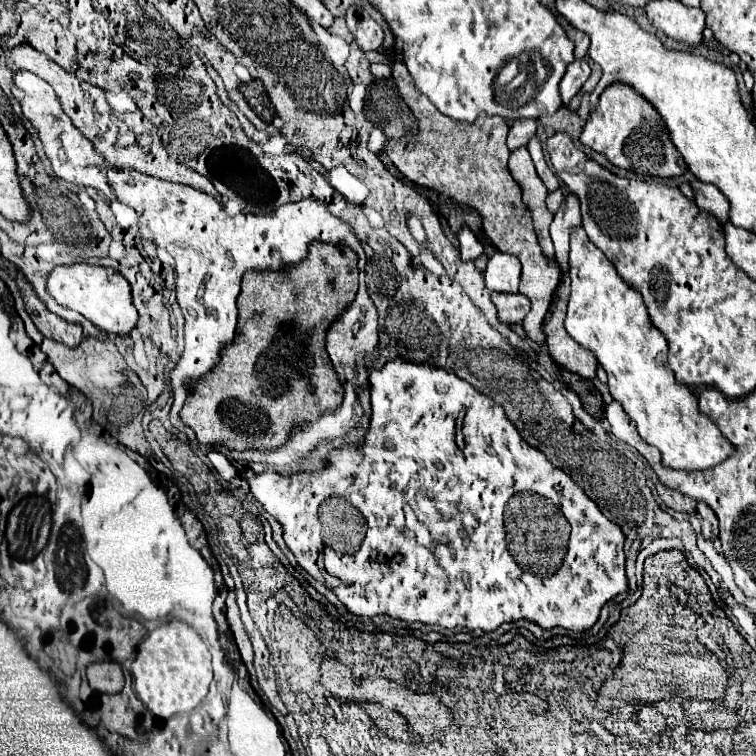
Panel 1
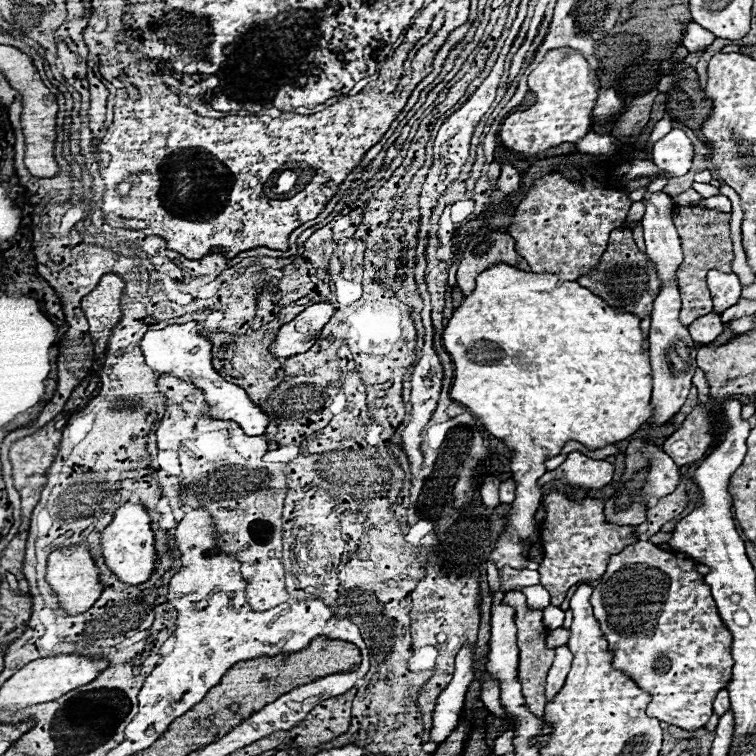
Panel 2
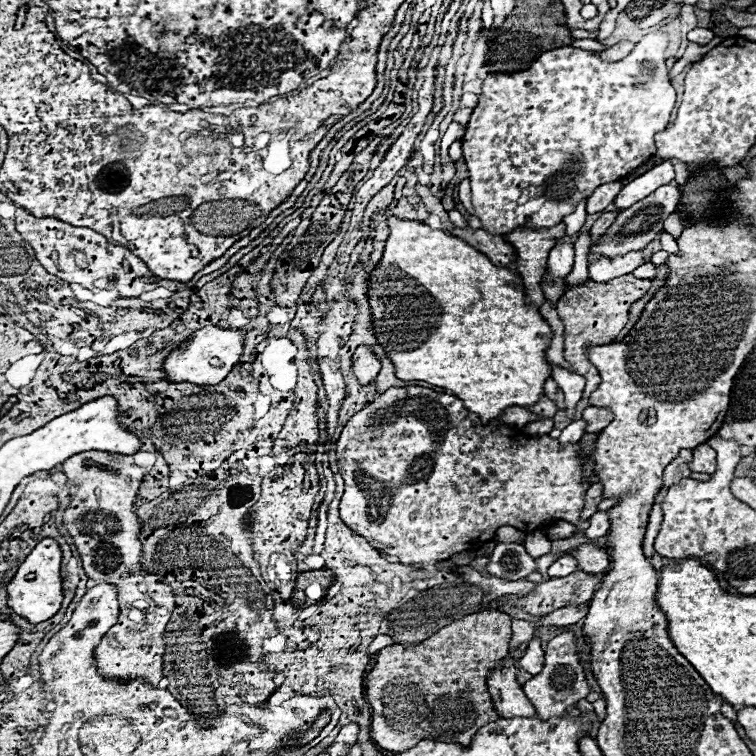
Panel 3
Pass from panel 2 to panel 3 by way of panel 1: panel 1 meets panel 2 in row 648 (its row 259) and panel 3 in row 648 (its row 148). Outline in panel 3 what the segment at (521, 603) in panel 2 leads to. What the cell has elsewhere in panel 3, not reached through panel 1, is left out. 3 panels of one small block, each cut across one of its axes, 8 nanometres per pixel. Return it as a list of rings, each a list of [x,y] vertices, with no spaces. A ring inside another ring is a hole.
[[[486,610],[454,620],[450,626],[444,626],[420,644],[392,644],[380,650],[374,668],[366,676],[366,698],[372,706],[372,736],[376,744],[392,752],[410,750],[420,740],[458,742],[468,746],[480,726],[496,722],[500,716],[492,706],[486,676],[488,670],[500,666],[508,656],[508,642],[512,638],[510,624],[512,618],[508,614]]]

